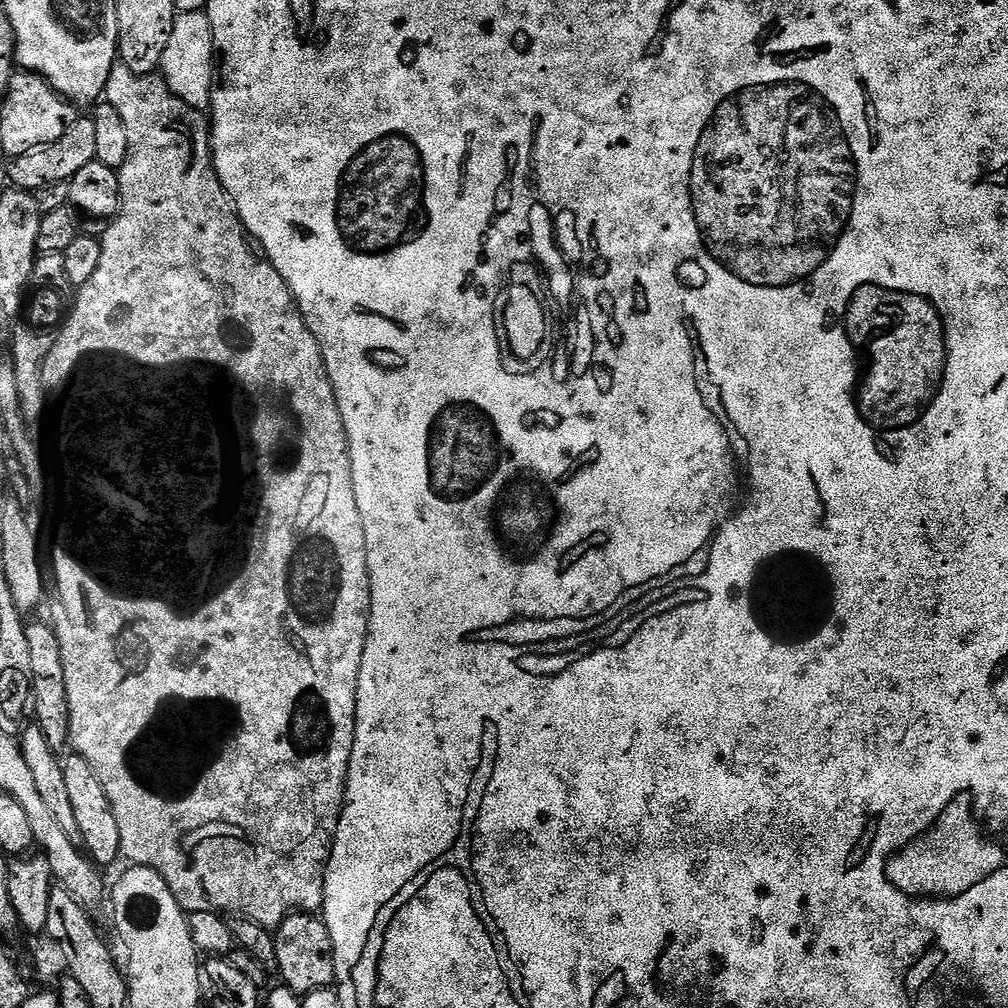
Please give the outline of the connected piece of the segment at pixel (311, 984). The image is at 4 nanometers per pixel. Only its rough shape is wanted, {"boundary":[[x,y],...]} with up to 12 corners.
{"boundary":[[297,912],[275,929],[283,987],[336,983],[330,930]]}

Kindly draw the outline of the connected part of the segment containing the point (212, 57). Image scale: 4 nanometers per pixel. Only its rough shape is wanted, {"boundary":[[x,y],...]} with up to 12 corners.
{"boundary":[[207,11],[180,12],[162,65],[172,93],[212,103],[216,47]]}

